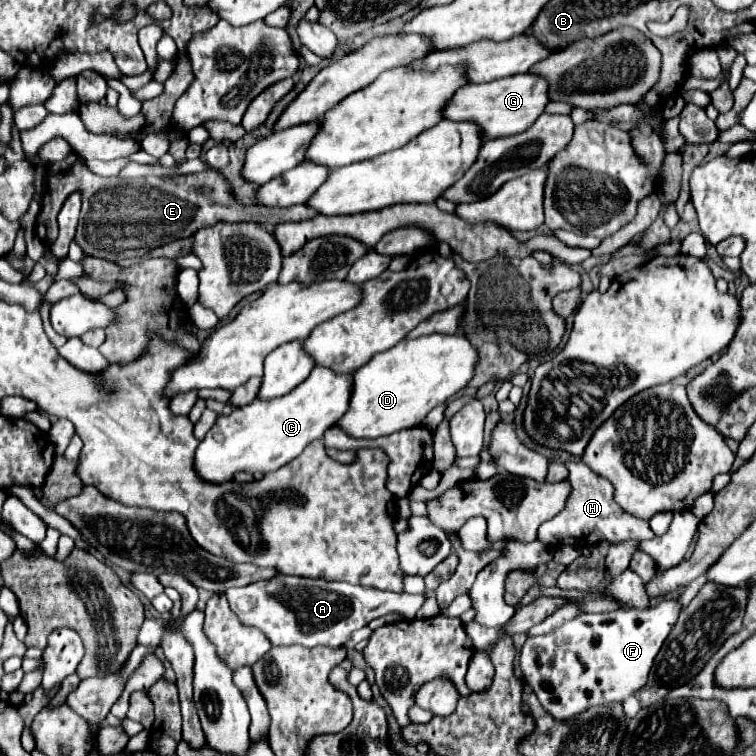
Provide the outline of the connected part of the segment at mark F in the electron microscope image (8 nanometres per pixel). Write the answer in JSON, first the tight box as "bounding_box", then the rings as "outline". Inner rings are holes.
{"bounding_box":[519,600,681,720],"outline":[[[661,600],[647,610],[583,614],[547,636],[533,636],[519,654],[523,680],[531,684],[543,708],[559,720],[567,720],[589,706],[623,702],[647,682],[653,660],[681,610],[679,600]]]}

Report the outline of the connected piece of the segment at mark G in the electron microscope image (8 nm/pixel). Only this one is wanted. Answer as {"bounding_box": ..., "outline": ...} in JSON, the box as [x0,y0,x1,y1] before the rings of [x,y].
{"bounding_box":[445,74,549,138],"outline":[[[513,74],[507,78],[499,78],[485,84],[469,84],[455,92],[451,104],[445,110],[445,118],[449,120],[473,120],[483,130],[483,136],[501,138],[525,132],[549,104],[549,82],[537,74]]]}

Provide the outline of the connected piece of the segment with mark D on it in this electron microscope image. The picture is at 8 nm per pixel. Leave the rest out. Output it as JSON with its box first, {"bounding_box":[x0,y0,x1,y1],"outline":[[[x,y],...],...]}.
{"bounding_box":[337,332,479,438],"outline":[[[463,332],[457,334],[429,334],[415,340],[401,340],[397,346],[393,346],[387,352],[375,354],[363,368],[359,368],[353,374],[353,398],[349,404],[349,410],[345,416],[337,422],[347,428],[353,436],[361,438],[375,438],[375,436],[387,436],[391,432],[399,432],[399,428],[411,428],[415,424],[421,424],[423,418],[441,402],[453,398],[461,390],[467,388],[469,380],[475,374],[475,366],[479,362],[477,348],[465,338]]]}

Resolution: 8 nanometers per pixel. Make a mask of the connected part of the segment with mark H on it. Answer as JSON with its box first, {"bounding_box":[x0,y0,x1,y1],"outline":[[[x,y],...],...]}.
{"bounding_box":[537,460,656,546],"outline":[[[581,460],[573,462],[565,462],[565,468],[569,470],[569,478],[571,478],[571,500],[567,500],[567,508],[555,516],[553,520],[549,520],[547,524],[539,526],[539,534],[537,540],[541,540],[543,544],[549,546],[559,546],[559,544],[569,544],[569,546],[593,546],[601,540],[607,542],[619,542],[619,540],[649,540],[656,535],[649,528],[647,520],[641,520],[629,512],[625,512],[615,500],[613,500],[613,484],[591,472],[589,466],[585,466]]]}

